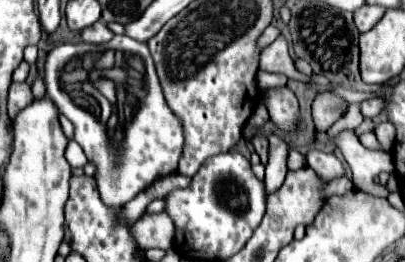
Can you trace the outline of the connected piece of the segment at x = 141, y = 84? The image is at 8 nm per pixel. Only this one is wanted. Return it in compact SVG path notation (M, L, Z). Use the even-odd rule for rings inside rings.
M115 35L109 43L105 45L89 45L89 43L63 43L57 45L45 61L45 73L43 73L43 81L45 81L45 89L49 99L55 103L55 107L59 109L59 113L63 113L75 127L73 139L83 147L85 155L89 161L93 161L97 165L97 185L99 185L99 193L105 205L109 207L119 207L125 205L127 201L131 201L137 193L141 193L143 189L147 189L155 179L163 177L163 175L171 175L175 173L175 167L179 163L179 155L183 153L183 125L179 123L177 115L167 107L159 77L155 73L155 65L153 59L149 55L147 43L139 43L127 35ZM109 49L117 49L123 53L125 61L129 65L125 65L127 79L125 79L125 91L119 89L117 93L117 103L111 105L103 95L95 93L87 93L83 83L79 83L79 65L83 61L85 55L95 55L95 53L105 53Z

